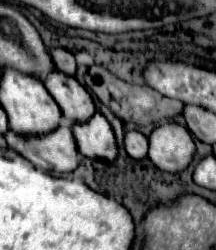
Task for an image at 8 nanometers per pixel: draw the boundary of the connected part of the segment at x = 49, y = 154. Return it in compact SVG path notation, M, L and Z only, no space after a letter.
M66 118L56 130L42 136L32 136L32 140L24 140L24 144L16 150L44 172L72 172L80 160L72 136L72 122Z

